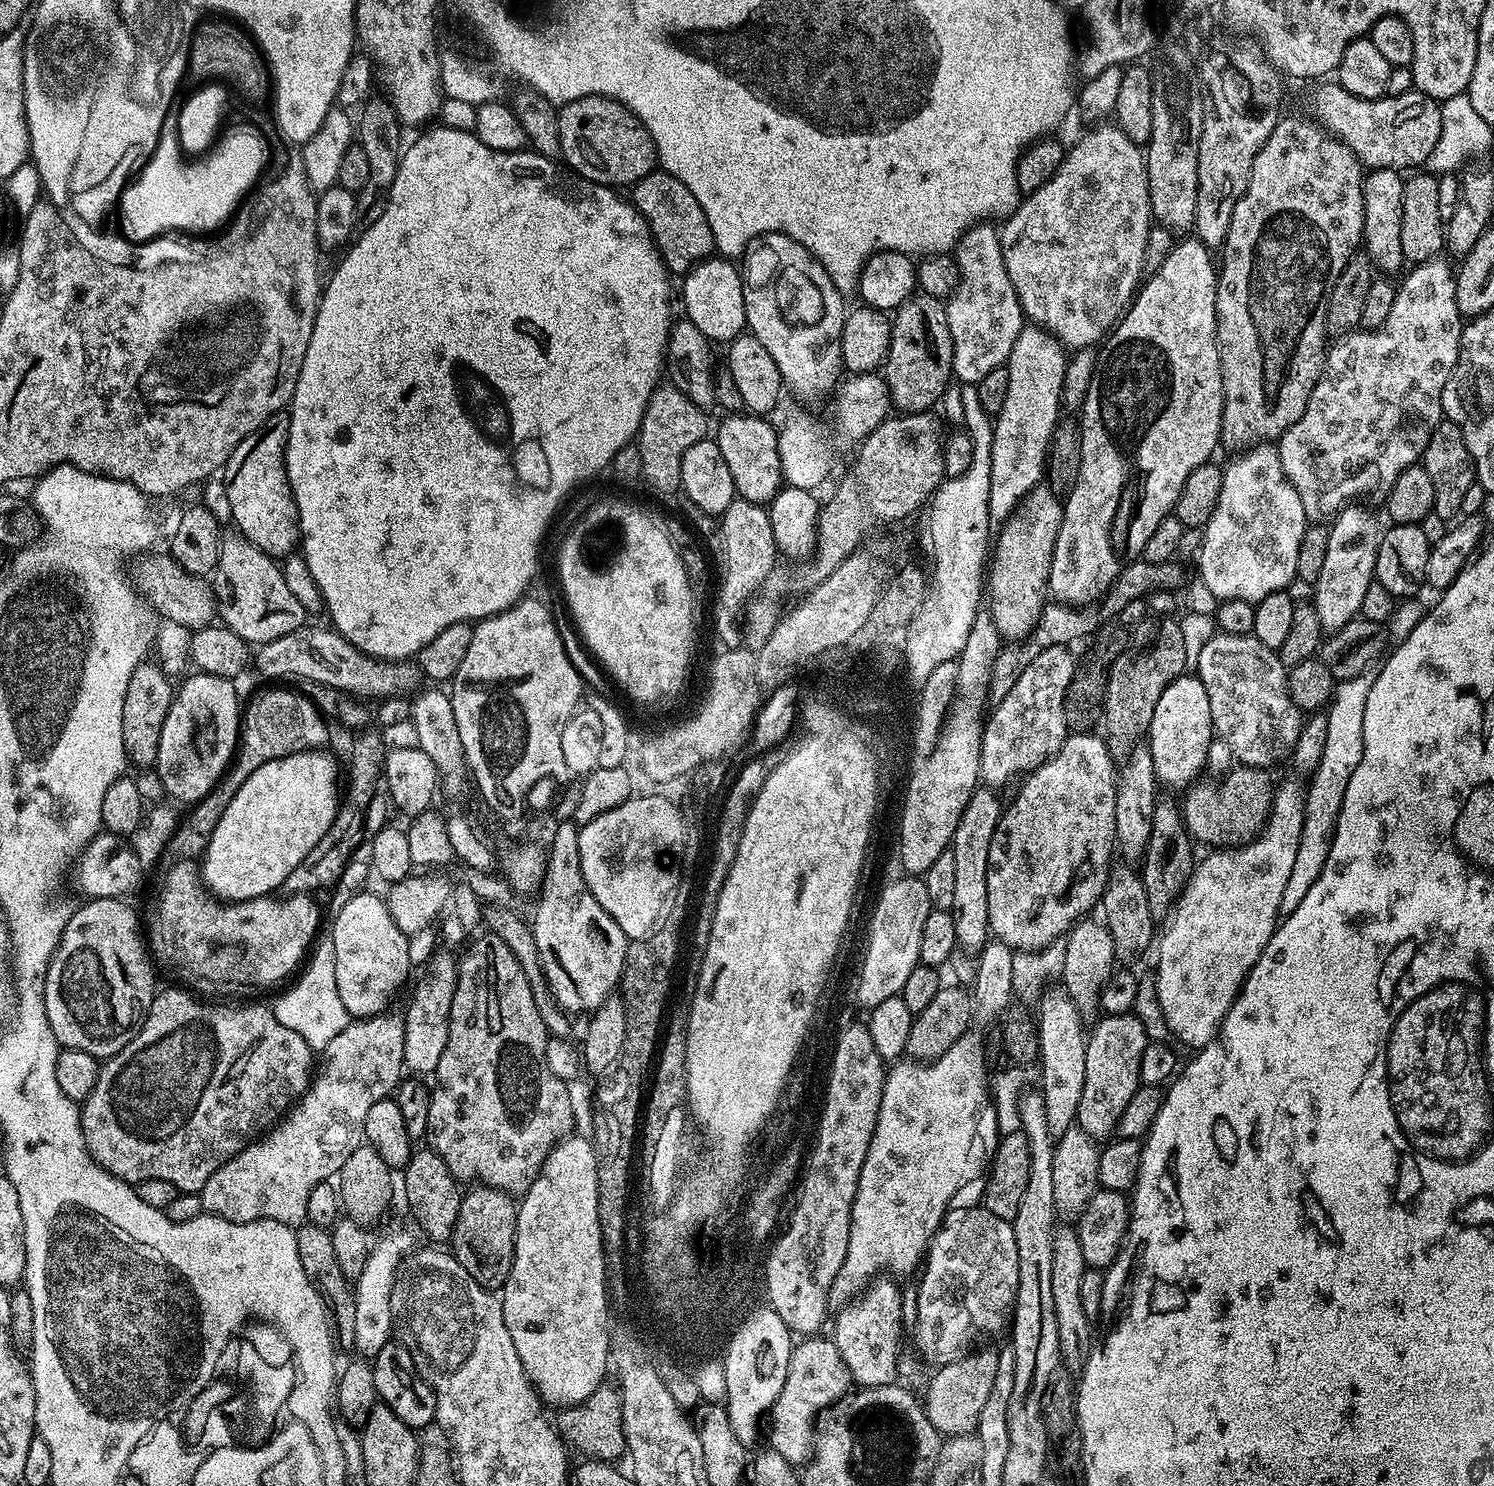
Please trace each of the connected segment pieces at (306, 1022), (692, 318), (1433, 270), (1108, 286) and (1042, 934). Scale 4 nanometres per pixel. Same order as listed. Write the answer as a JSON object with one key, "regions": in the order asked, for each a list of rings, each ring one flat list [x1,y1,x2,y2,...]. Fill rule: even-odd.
{"regions":[[[321,935,315,941,314,951,307,964,299,973,300,981,289,992,284,992,277,998,274,1011,282,1026,290,1026,294,1034,302,1034,304,1041,313,1050,323,1050,350,1023,346,1006,342,1006,342,998,338,998,338,986,334,978,334,942,331,935]],[[709,258,701,260,688,269,684,280,683,315,709,342,731,342,746,328,746,302,744,301,744,278,739,267,731,259]],[[1437,258,1434,260,1427,260,1421,264,1415,265,1411,269,1412,273,1405,278,1404,281,1399,281,1396,297,1394,298,1394,307,1390,309,1389,316,1386,317,1386,322,1382,322,1380,328,1369,328,1367,330,1353,330,1350,332,1343,333,1339,338,1333,339,1331,341,1330,347,1327,349,1324,358,1324,370,1320,373,1320,381,1314,386,1314,390,1310,394,1310,402,1306,402,1306,410,1302,414,1302,418,1298,418,1298,422,1294,422,1294,426,1290,426,1283,434,1281,434,1278,441,1278,451,1280,454,1280,461,1282,462,1282,468,1285,474,1288,475,1288,481,1294,486,1294,490,1298,490,1298,498,1302,498,1302,510,1304,511,1305,517,1312,522,1328,522,1335,517,1336,513,1340,511,1341,508,1345,507,1349,502,1355,498,1359,492,1372,492,1376,487,1381,484,1384,490,1392,488,1394,482,1398,478,1398,474,1402,474,1402,470,1406,470,1411,466,1411,464,1417,463,1423,457,1426,446,1430,442,1430,434,1434,434,1436,427,1442,423,1442,417,1444,416,1444,407,1442,406,1442,390,1446,390,1446,382,1450,378,1450,374,1454,370,1454,366,1458,362,1458,354,1460,353,1460,333,1462,331,1462,317,1460,311,1458,310,1458,302,1456,301,1456,274,1453,265,1448,265,1444,258]],[[1054,172,1041,188,1021,199,1016,211,1003,221,1004,228,999,229,1000,245,1025,317,1058,338,1065,349,1079,350,1099,345,1127,312,1142,284,1140,272,1145,271,1148,231,1154,224,1146,224,1146,198,1150,198,1150,190,1148,180,1142,180,1140,214,1132,214,1138,212,1134,206,1138,190,1130,186,1128,202,1118,202,1124,194,1112,194,1112,204,1116,206,1108,206,1114,208,1110,224,1080,228,1078,222,1074,234,1070,234,1070,208,1078,210,1078,206,1064,176,1064,172,1062,176]],[[1091,731,1072,732,1064,739,1064,745,1053,754,1042,766,1027,773,1024,785,1020,793,1012,800,1012,805,1005,807,1000,814,1000,821,994,830,994,838,990,838,990,858,988,859,988,877,986,878,986,890,990,902,990,918,988,927,991,935,1013,950,1035,950,1046,948,1050,944,1057,943,1067,933,1073,924,1085,917,1092,907,1094,909,1101,903,1101,896,1107,884,1110,865,1113,863,1112,852,1117,847,1115,834,1115,796,1117,786,1118,768,1114,763,1112,751,1108,749,1108,741,1103,735,1097,736]]]}

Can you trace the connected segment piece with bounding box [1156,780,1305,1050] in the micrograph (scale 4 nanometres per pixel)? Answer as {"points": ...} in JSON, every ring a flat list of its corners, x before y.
{"points":[[1292,780,1286,781,1281,788,1279,785,1272,797,1272,811,1268,813,1268,822,1264,825,1259,836,1255,840,1249,840,1246,844,1215,850,1216,852,1210,853,1201,864,1199,861,1193,867,1192,872,1189,873,1188,881,1184,884,1179,896,1177,896,1171,912,1168,913,1163,921,1164,933,1162,931,1159,933,1158,946,1160,942,1160,949,1156,952,1156,1000,1160,1003,1160,1012,1164,1015,1165,1026,1182,1043,1189,1044,1192,1050,1205,1048,1211,1040,1216,1039,1220,1024,1224,1021,1230,1006,1236,1000,1238,993,1240,993,1240,988,1244,984,1245,978,1250,974,1254,962,1258,962,1266,942,1270,942,1273,932,1276,931,1280,903,1282,902,1282,889,1286,887,1286,881,1290,878,1290,870,1294,866,1294,858,1298,858,1298,838,1302,838,1302,822,1304,821,1304,794,1305,789,1301,785,1299,788]]}

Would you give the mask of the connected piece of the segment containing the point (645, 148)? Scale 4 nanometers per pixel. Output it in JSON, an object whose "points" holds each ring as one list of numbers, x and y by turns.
{"points":[[587,96,571,100,559,109,557,128,563,163,575,175,594,184,631,186,657,167,652,135,646,131,644,123,617,100,605,96]]}

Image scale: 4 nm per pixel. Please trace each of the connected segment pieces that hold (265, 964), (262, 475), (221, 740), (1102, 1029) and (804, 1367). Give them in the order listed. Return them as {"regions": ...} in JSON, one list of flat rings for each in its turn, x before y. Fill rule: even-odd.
{"regions":[[[178,860,167,867,168,873,160,884,160,897,156,900,156,925,152,928,152,940,150,936,150,948,157,961,160,959,162,963,196,980,225,984,228,988,272,988,301,967,321,931,320,908,312,901,311,895,292,894,288,896,289,900,279,900,279,895,269,894,253,900,224,903,206,891,202,868,196,860]],[[284,410,275,412,232,451,232,457,222,469,235,531,242,533,247,540,254,542,254,546,258,546,258,550,273,558,289,555,300,543,298,510,284,465,289,430,289,413]],[[197,671,195,675,196,676,190,677,181,688,179,685,179,687,175,689,172,697,172,705,166,714,166,722,162,722,162,738,158,738,158,758,154,765,154,771,162,778,162,786,164,787,165,793,167,793,169,797,172,795,173,797,171,797,171,799,173,801,179,802,178,800,181,800,184,806,191,806,195,804,197,800,201,800,206,794,210,794,210,790,213,786,217,784,221,776,228,771,232,763,232,757,236,754,236,745,240,738,240,718,242,715,242,702,240,704,239,698,236,697,236,688,234,686,236,684,233,683,231,679,212,676,210,673,201,671]],[[1123,1012,1122,1014,1101,1015,1101,1020,1096,1025,1091,1025,1087,1033,1084,1045,1086,1046,1086,1082,1082,1085,1082,1102,1078,1102,1078,1114,1075,1123,1086,1134,1090,1134,1093,1140,1100,1142,1105,1138,1111,1137,1112,1131,1117,1131,1118,1125,1123,1121,1126,1106,1137,1099,1142,1085,1140,1080,1140,1067,1142,1066,1143,1052,1150,1047,1148,1032,1144,1029,1142,1021,1132,1012]],[[807,1337,793,1345,783,1390,768,1412,769,1449,780,1454,793,1466,803,1465,811,1455,816,1417,821,1410,845,1395,852,1382,848,1367,840,1359,835,1341,822,1337]]]}

